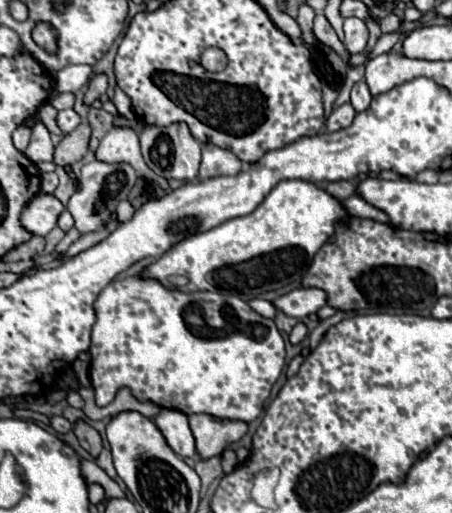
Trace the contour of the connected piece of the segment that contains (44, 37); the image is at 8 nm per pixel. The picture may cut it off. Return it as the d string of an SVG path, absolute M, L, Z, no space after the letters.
M36 23L34 25L34 29L32 29L32 37L34 37L34 41L44 49L44 51L48 51L48 53L56 53L58 51L58 45L56 45L56 31L52 29L52 25L48 25L48 23Z

